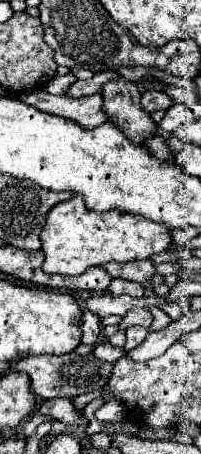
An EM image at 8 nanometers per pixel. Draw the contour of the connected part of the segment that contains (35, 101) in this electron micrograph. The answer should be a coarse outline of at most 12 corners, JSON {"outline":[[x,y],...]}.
{"outline":[[45,90],[21,102],[83,128],[107,122],[101,96],[71,98]]}

